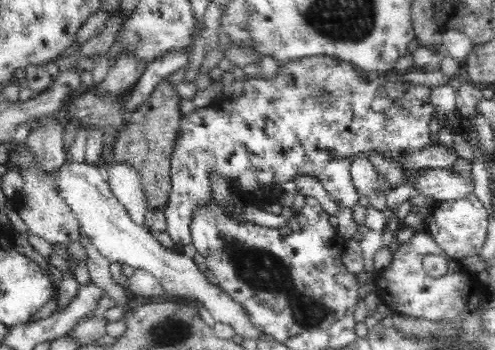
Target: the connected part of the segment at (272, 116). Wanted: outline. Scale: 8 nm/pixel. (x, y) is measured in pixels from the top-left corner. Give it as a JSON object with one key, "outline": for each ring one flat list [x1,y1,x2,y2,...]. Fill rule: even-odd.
{"outline":[[326,55,301,58,300,60,289,62,285,66,279,65,277,74,271,80,267,80,259,74,247,75,245,80,242,81,242,95,240,97,234,100,230,100,228,97,219,98,214,103,205,107,199,107,193,113,188,113,180,119,180,128,172,151,172,191,169,195,168,206,163,211,163,215,165,215,167,221,167,233,171,236,175,244,183,244,185,246,192,242,192,236,190,235,191,216,193,216,194,209,197,205,212,203,211,177,213,173,215,175,221,175,222,178,229,179,231,191,241,196,241,200,245,201,245,205,262,206,265,208,267,205,278,202,279,197,284,193,283,183,294,181,299,175,315,177,331,161,340,158,351,158,353,161,355,155,363,153,363,155,367,156,371,151,381,153,385,158,393,158,393,155,399,155,399,153,417,153,417,151,421,151,421,149,431,145,428,123,433,116,434,107,431,104,431,98,429,98,430,93,430,87,415,85,415,83,405,81,403,74,399,75,395,71,389,71,385,74,366,72,350,65,349,62,342,61,342,59],[381,96,387,96,387,107,385,107,384,111,375,112,371,109,370,104,374,99]]}

